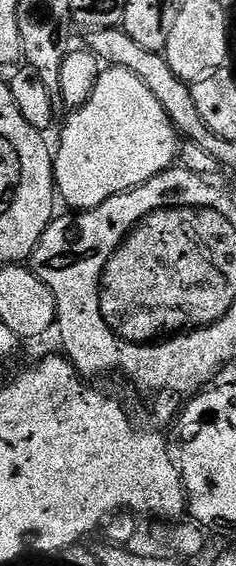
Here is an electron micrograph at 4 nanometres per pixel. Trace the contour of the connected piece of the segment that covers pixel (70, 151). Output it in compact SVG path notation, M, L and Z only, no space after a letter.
M107 66L102 76L96 81L96 89L84 106L69 112L70 120L62 127L62 140L53 152L54 186L57 194L67 203L67 208L75 212L91 211L99 207L108 197L125 195L133 187L141 187L161 171L169 171L175 166L180 146L180 135L168 113L148 93L148 85L136 77L136 73L128 73L123 67Z

